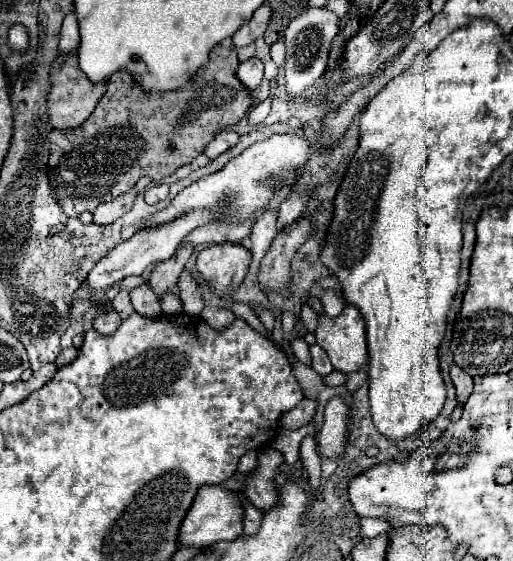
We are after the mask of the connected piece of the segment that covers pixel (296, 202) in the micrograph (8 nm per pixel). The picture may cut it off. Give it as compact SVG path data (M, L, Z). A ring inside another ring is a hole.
M292 195L292 197L284 199L282 205L280 205L280 211L278 211L278 231L292 225L294 221L298 221L298 217L302 215L302 209L304 209L304 199L302 197Z

